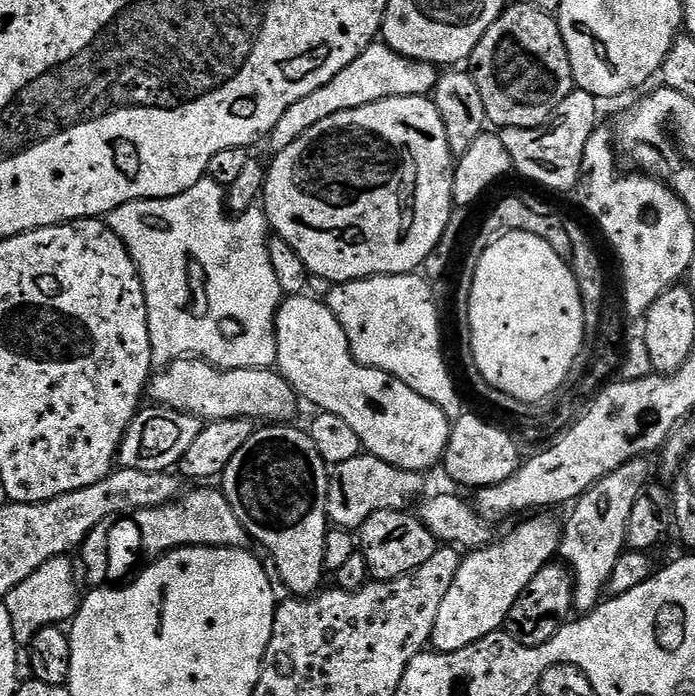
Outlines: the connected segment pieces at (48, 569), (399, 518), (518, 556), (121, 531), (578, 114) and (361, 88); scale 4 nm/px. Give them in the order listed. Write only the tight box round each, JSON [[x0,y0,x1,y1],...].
[[2,556,78,646],[358,510,438,580],[430,520,562,650],[106,486,249,581],[499,90,598,192],[270,42,438,150]]

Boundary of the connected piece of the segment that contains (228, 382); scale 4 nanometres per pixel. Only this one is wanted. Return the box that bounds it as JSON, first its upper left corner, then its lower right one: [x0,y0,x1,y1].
[150,358,298,422]

